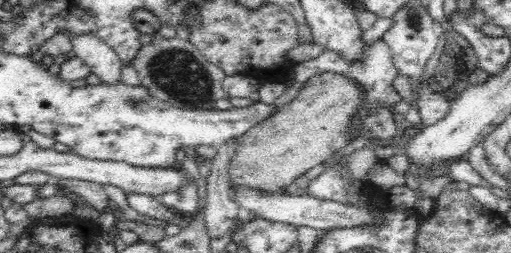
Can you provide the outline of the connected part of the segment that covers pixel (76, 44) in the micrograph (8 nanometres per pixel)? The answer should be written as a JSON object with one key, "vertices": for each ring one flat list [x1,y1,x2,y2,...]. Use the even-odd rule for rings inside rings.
{"vertices":[[75,34,70,37,70,42,71,50,102,82,113,84,121,78,121,60,106,42,92,34]]}

